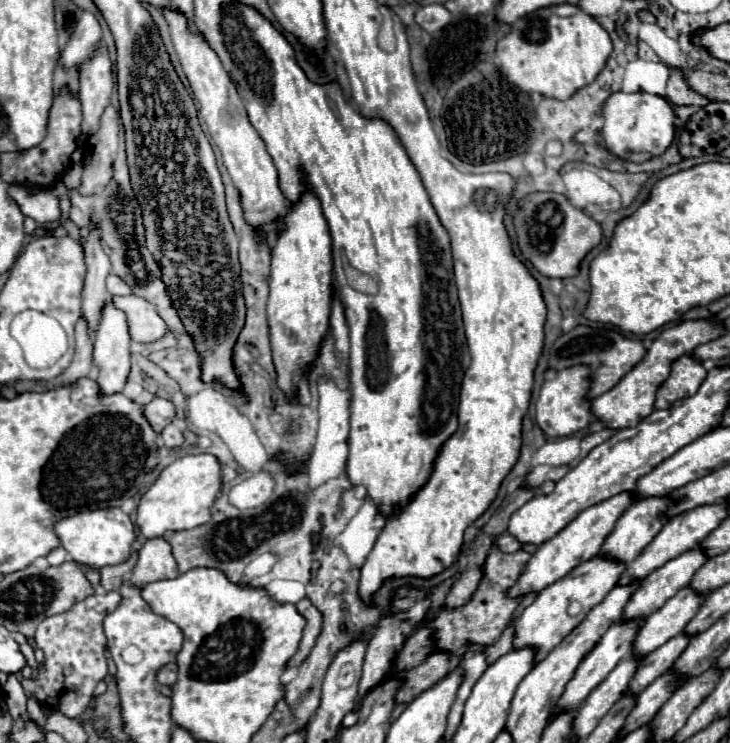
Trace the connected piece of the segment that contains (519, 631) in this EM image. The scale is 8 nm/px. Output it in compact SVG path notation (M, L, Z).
M592 557L580 563L576 569L572 569L566 577L562 577L554 585L546 587L542 593L538 593L536 601L528 605L514 623L514 639L512 639L514 649L524 649L524 647L534 649L536 653L534 663L540 663L574 627L582 623L588 611L594 605L598 605L610 593L610 589L616 587L624 569L626 565L620 561Z

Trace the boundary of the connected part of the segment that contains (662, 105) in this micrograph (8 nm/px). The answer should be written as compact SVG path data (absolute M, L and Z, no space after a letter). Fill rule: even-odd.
M614 93L600 107L600 145L608 149L612 155L642 163L650 157L662 155L668 145L674 141L674 111L672 105L650 93Z

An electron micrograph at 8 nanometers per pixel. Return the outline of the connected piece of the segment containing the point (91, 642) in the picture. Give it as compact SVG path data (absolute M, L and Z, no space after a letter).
M110 591L106 595L90 595L76 603L70 611L46 617L36 629L36 643L44 651L44 663L38 665L38 677L22 679L26 697L34 697L42 707L50 711L62 711L66 717L82 717L92 701L94 687L106 675L106 637L102 621L120 603L120 593Z

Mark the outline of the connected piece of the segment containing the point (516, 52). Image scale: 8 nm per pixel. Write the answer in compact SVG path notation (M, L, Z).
M554 5L518 19L510 33L496 45L498 71L520 91L540 93L550 99L570 99L580 87L590 85L606 65L612 41L604 27L576 5Z

